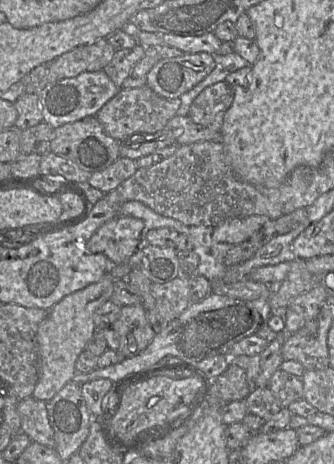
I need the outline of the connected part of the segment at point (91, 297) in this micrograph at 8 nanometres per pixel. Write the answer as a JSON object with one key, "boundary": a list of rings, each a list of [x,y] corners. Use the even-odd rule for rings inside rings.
{"boundary":[[[107,273],[101,281],[67,295],[48,311],[46,319],[40,324],[36,333],[39,379],[33,391],[33,398],[48,402],[68,382],[72,381],[76,374],[76,361],[96,331],[95,312],[111,299],[115,280],[111,274]]]}

